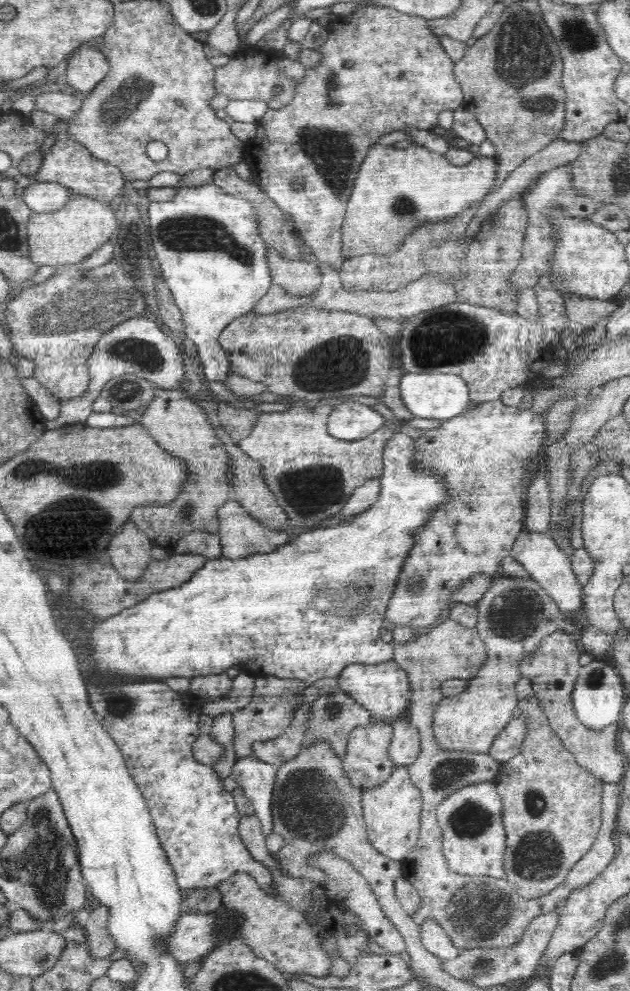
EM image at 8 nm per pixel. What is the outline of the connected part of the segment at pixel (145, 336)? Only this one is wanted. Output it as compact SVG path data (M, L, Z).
M150 315L134 316L116 324L108 332L102 334L94 347L94 352L87 361L89 371L88 390L79 397L71 400L60 400L59 417L50 420L47 429L56 429L64 425L85 423L93 413L93 402L101 396L102 388L112 378L123 374L134 374L138 378L149 380L157 388L176 390L184 384L183 351L180 343L173 337L166 335L152 320Z

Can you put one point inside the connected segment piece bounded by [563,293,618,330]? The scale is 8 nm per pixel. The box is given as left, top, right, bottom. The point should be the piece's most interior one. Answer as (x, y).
(588, 312)

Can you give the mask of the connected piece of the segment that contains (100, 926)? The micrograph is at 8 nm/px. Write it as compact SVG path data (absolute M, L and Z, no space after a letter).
M102 905L89 912L89 919L83 926L86 933L86 942L90 949L90 957L95 959L108 959L116 950L116 943L110 937L106 928L106 920L108 920L108 907Z

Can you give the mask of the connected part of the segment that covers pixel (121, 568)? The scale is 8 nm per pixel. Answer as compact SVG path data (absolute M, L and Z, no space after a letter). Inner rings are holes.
M130 521L109 541L106 551L113 568L130 582L142 578L152 560L154 542Z

